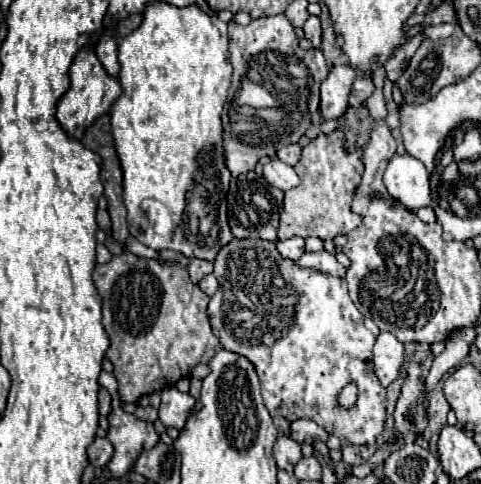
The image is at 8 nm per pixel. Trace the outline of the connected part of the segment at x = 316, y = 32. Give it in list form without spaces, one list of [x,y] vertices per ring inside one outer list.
[[[310,16],[304,24],[304,32],[306,38],[314,44],[314,48],[320,48],[320,40],[322,40],[322,26],[320,26],[320,18],[318,16]]]

